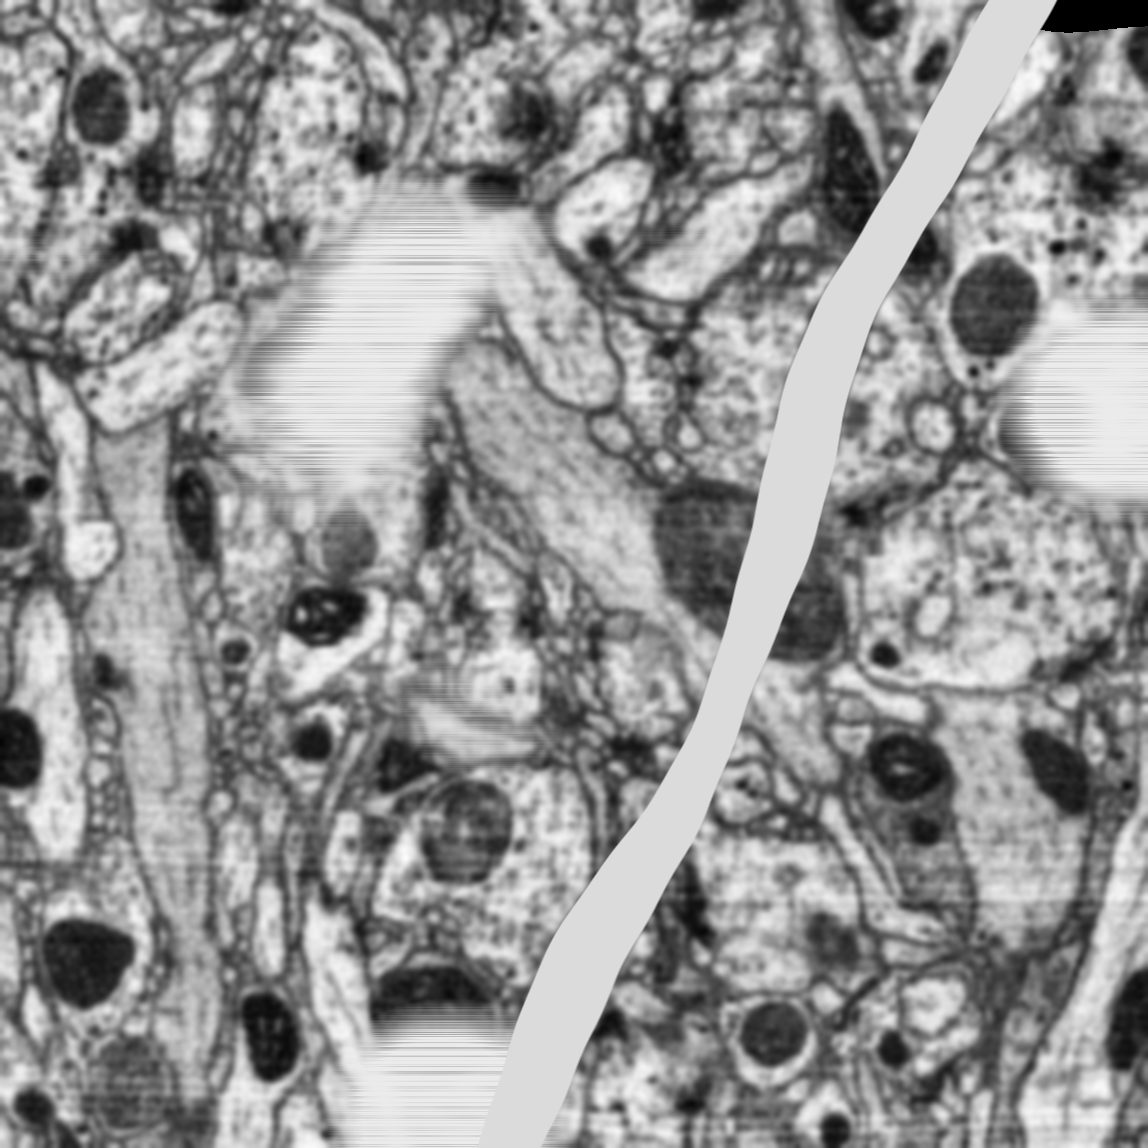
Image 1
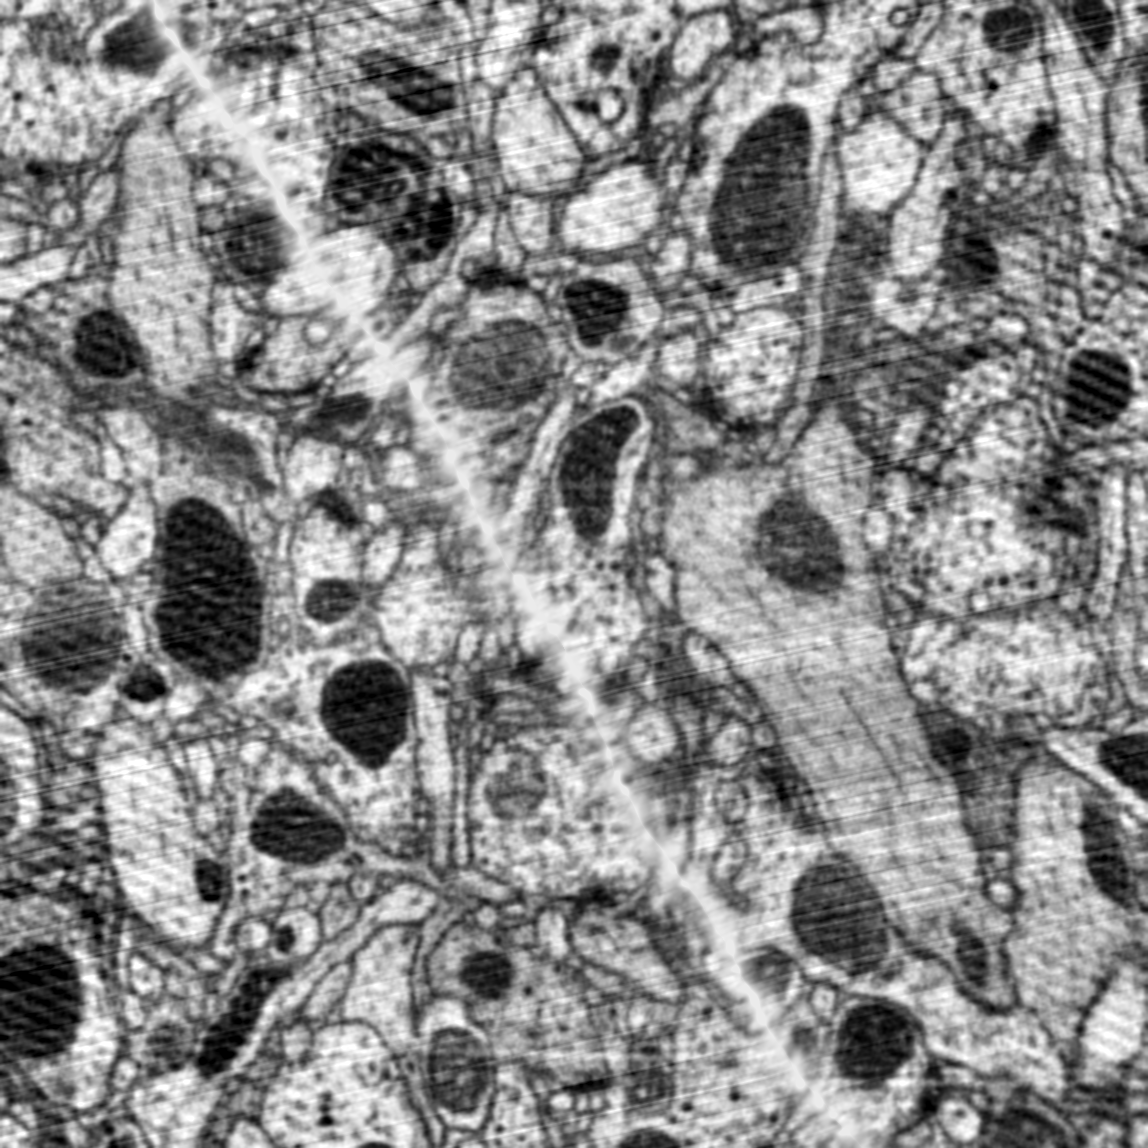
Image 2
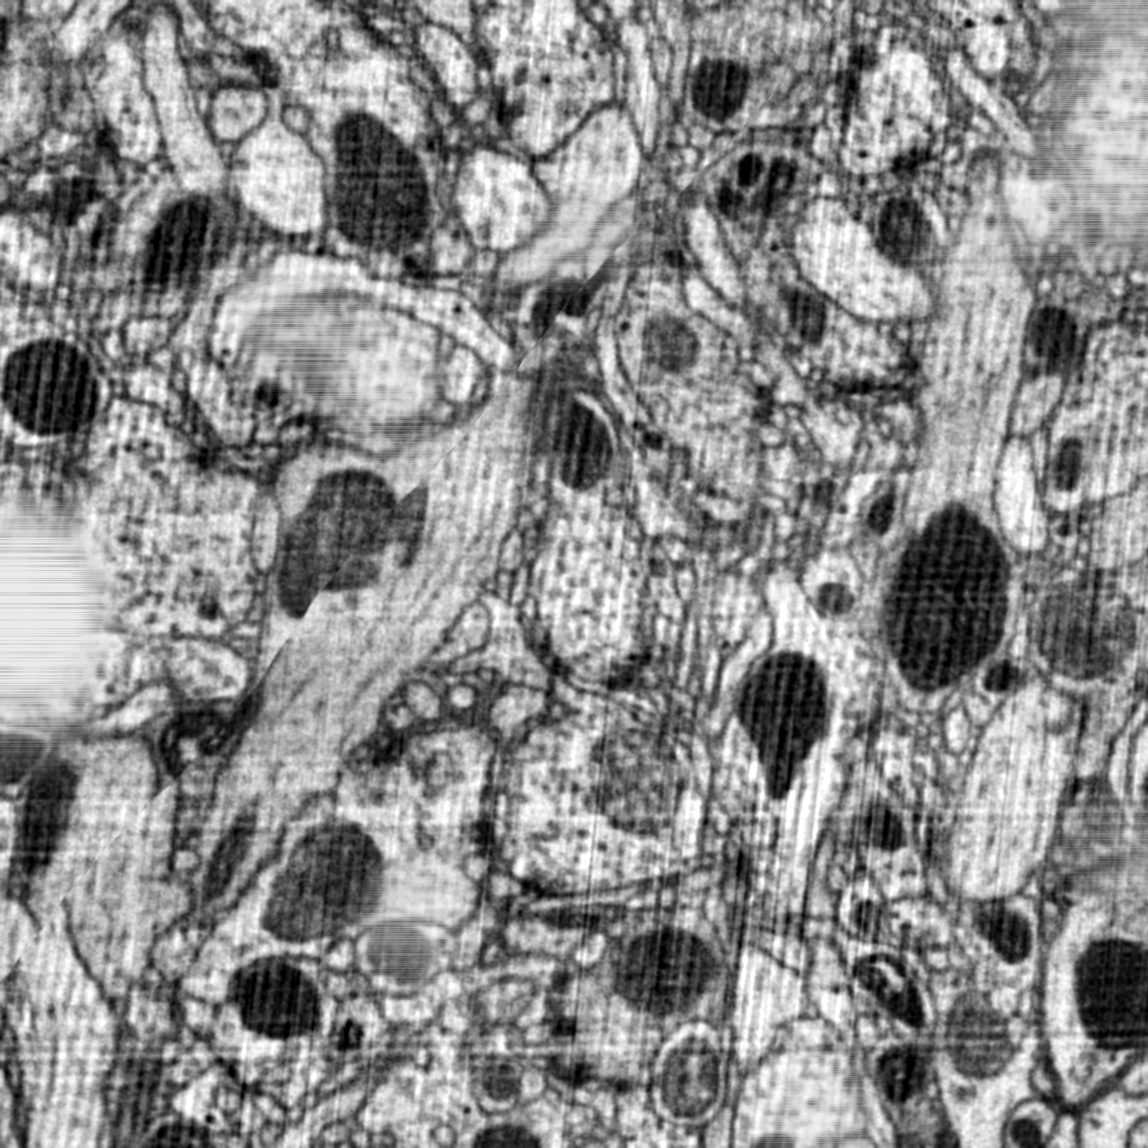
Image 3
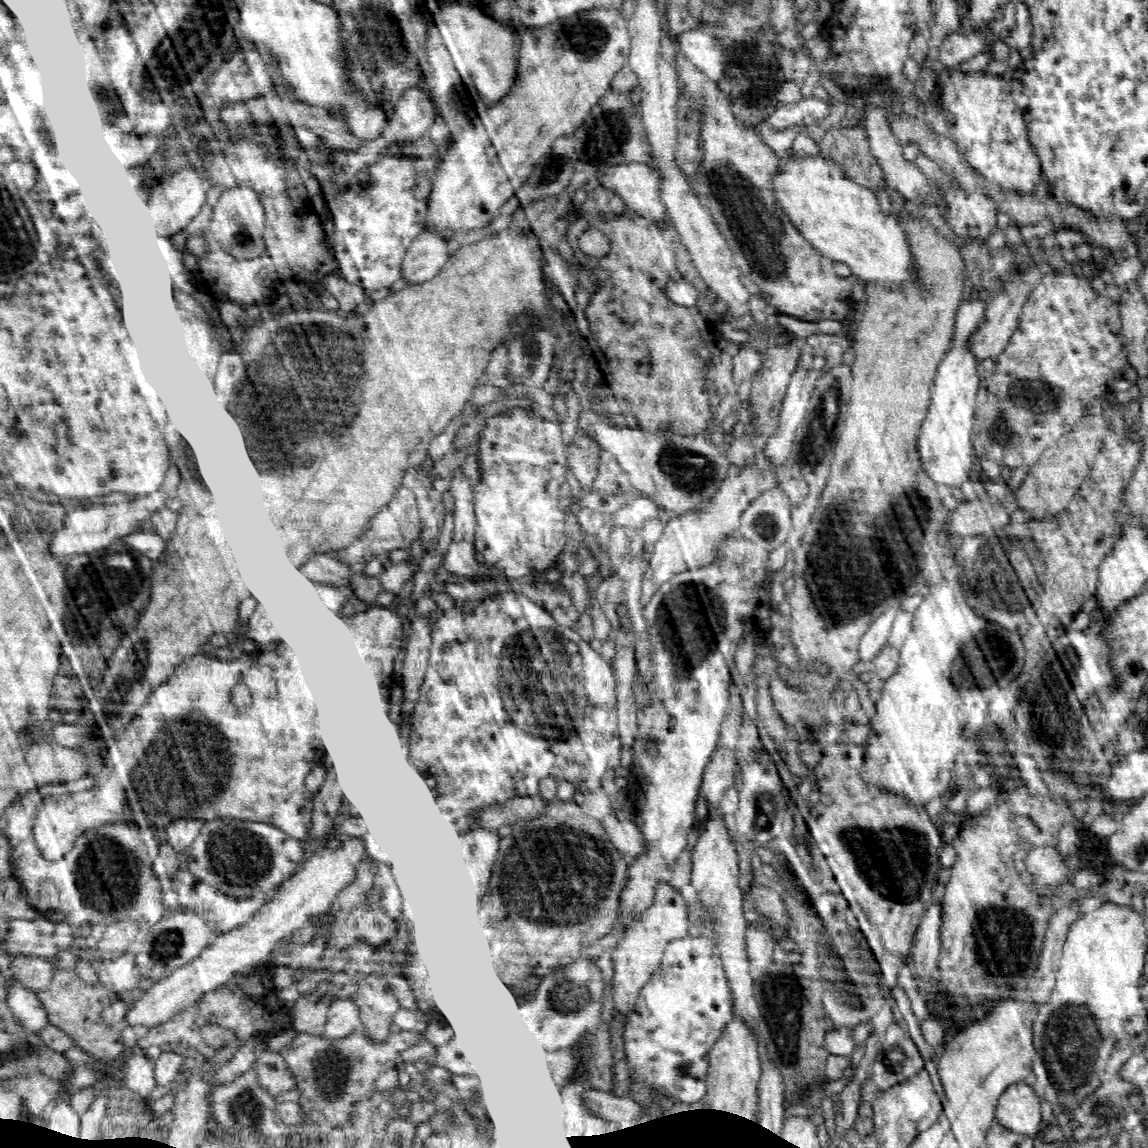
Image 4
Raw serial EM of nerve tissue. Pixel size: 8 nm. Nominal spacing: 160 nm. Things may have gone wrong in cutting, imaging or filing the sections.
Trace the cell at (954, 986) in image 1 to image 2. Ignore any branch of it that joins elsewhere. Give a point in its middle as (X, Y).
(802, 901)

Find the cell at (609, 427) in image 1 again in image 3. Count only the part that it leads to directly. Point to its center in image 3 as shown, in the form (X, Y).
(459, 375)

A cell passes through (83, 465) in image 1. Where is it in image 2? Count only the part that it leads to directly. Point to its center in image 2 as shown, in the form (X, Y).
(129, 540)

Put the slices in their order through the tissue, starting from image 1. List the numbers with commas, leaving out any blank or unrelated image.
1, 4, 3, 2

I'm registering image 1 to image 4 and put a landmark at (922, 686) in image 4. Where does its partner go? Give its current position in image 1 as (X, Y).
(63, 791)

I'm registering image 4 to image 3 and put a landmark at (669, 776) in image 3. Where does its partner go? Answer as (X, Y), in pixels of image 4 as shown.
(577, 687)

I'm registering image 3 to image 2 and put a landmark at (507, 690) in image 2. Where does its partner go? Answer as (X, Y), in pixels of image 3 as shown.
(646, 687)

